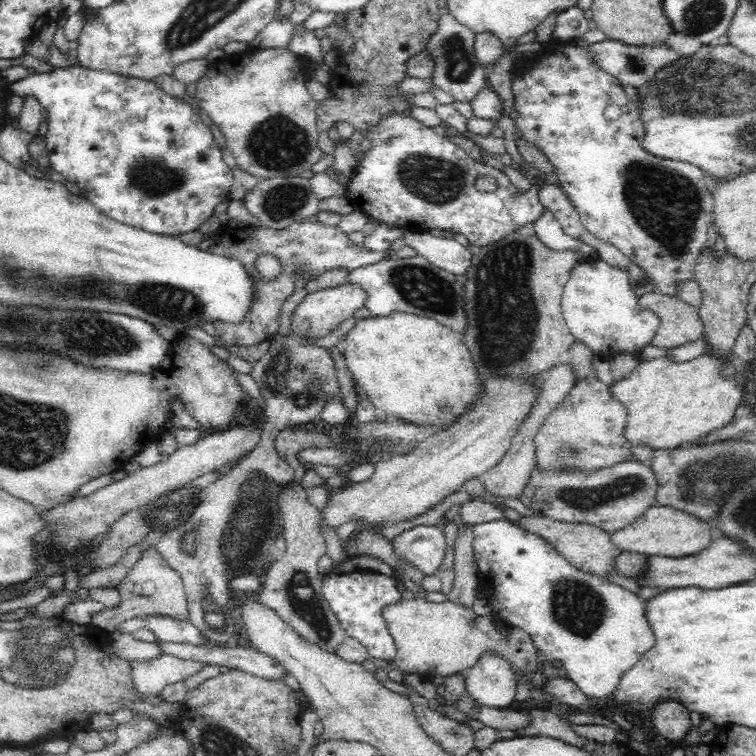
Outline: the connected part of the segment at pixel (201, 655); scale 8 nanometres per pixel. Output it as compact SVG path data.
M156 641L160 655L170 654L184 660L215 664L224 669L238 669L266 679L282 679L286 670L268 655L243 647L204 646L188 643Z

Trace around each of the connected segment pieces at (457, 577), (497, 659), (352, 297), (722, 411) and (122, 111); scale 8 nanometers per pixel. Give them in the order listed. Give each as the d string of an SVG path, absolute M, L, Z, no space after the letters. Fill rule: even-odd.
M464 524L457 530L453 587L451 593L447 596L448 601L469 607L470 609L476 602L475 591L479 585L479 569L472 551L474 525Z
M484 652L464 673L466 692L480 705L502 709L515 701L516 673L502 655Z
M345 283L338 287L327 287L326 290L311 292L296 306L290 318L290 328L300 335L317 339L336 330L344 320L353 318L357 308L365 304L365 291L360 286Z
M698 356L698 358L696 358L696 360L691 359L690 362L683 362L683 363L670 363L670 361L667 361L666 358L661 357L661 358L654 358L651 360L640 360L640 363L632 370L632 372L628 373L624 378L622 378L621 380L617 380L617 381L613 381L611 383L611 385L609 385L609 391L610 394L612 394L612 397L614 399L616 399L618 402L621 403L622 406L625 407L626 409L626 430L625 430L625 436L626 436L626 441L628 441L628 443L630 443L631 446L650 446L651 449L653 450L674 450L674 449L678 449L680 448L680 445L682 444L690 444L692 442L697 442L700 438L702 438L702 436L706 436L706 434L709 434L710 432L716 430L716 429L721 429L722 427L726 426L726 424L730 424L730 422L732 421L732 417L735 416L734 412L736 412L736 410L734 410L734 408L736 408L736 406L738 406L738 404L740 404L740 388L734 388L734 382L726 382L726 379L731 379L731 378L724 378L724 376L722 376L721 374L721 366L724 364L724 362L722 362L722 360L716 360L716 358L708 358L708 356Z
M74 64L68 67L56 67L48 73L35 72L23 80L12 82L11 86L7 88L7 92L23 97L33 96L48 112L48 133L45 136L49 158L48 170L115 222L122 222L124 225L136 227L152 234L176 236L190 232L190 230L198 230L198 227L210 218L215 206L230 199L233 172L222 159L222 149L215 140L212 140L213 132L210 127L201 121L198 112L192 109L190 103L166 94L154 81L147 82L125 75L112 74L109 71L90 70Z

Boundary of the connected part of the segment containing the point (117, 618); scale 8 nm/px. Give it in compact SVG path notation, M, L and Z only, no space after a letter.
M148 545L140 554L140 560L132 566L132 570L120 581L119 585L115 586L115 589L121 596L121 602L118 607L105 607L99 612L91 612L87 618L90 622L90 635L101 636L106 635L106 638L117 630L121 624L124 624L127 620L134 617L148 617L150 615L166 615L170 617L176 617L178 619L188 618L186 610L186 597L185 588L180 578L180 573L176 571L172 566L168 565L168 562L162 557L160 551L156 551L156 545Z

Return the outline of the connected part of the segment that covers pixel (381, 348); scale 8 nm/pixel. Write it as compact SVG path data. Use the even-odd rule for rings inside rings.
M407 312L356 320L345 334L343 359L353 382L375 406L378 419L398 419L416 426L448 427L483 391L477 369L460 334L433 318Z

